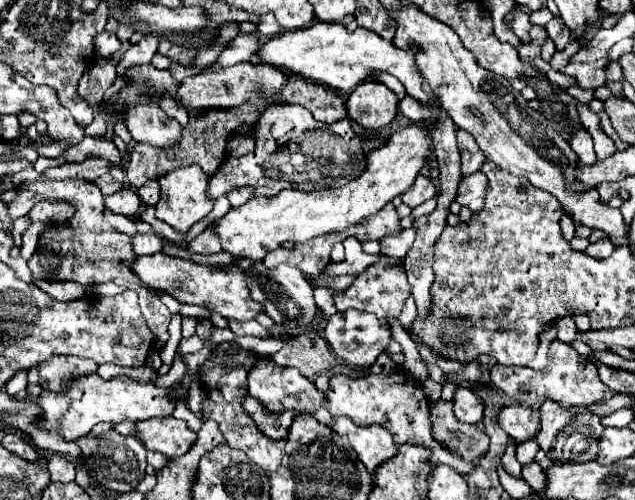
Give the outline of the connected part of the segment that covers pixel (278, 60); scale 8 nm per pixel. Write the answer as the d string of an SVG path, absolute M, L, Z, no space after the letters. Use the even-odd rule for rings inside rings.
M317 21L315 25L307 29L297 31L285 31L281 35L275 35L269 39L263 49L257 53L261 61L277 67L285 67L291 73L303 75L305 79L311 79L315 83L325 83L341 93L353 91L363 81L375 81L375 73L391 73L397 77L405 89L407 95L413 97L421 105L429 105L437 99L435 93L429 93L423 89L423 77L415 65L415 49L399 49L393 43L373 35L369 29L357 27L355 31L347 31L341 23L325 23Z

